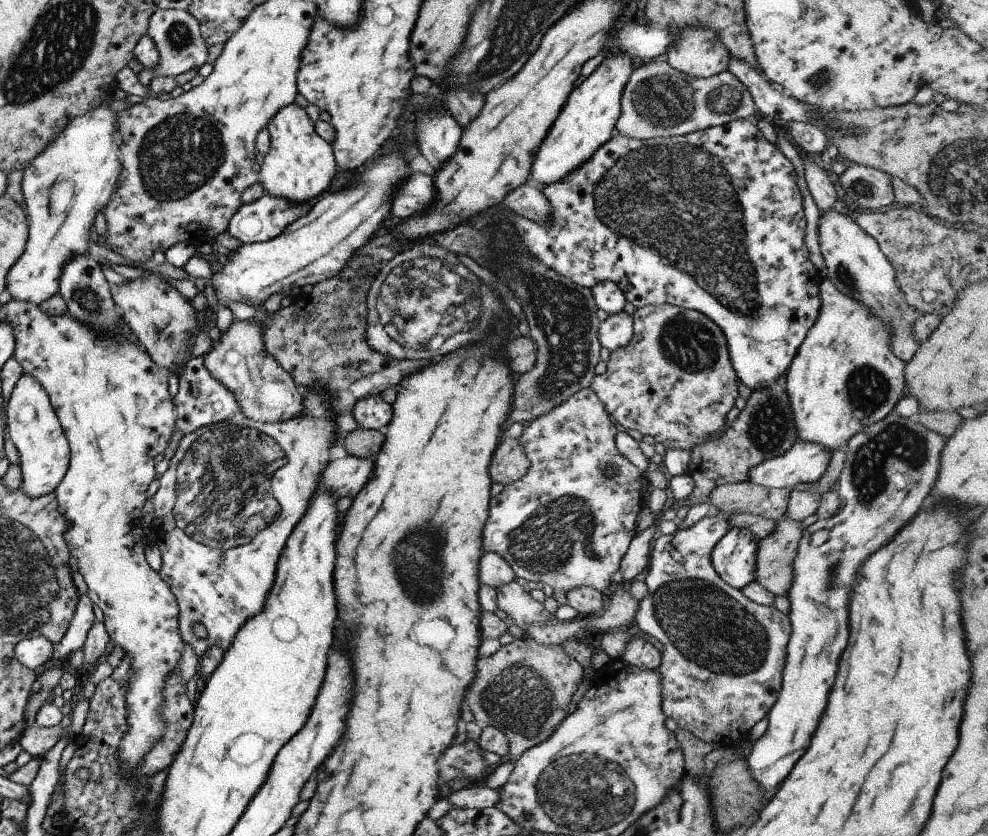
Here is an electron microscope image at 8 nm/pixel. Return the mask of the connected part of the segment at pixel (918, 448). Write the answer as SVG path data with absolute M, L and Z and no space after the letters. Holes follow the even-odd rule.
M888 414L847 440L843 449L843 468L837 482L836 493L840 498L840 507L831 518L817 519L811 526L802 530L802 537L792 562L791 586L786 594L790 604L787 618L791 634L786 644L781 688L777 700L766 714L766 731L757 741L750 744L744 754L751 776L764 791L775 788L789 774L797 758L805 752L809 738L817 728L817 720L825 710L827 692L833 686L837 670L837 660L843 648L847 646L847 604L851 592L849 588L855 582L857 568L867 556L885 546L885 542L889 542L893 534L915 516L921 506L921 500L933 488L943 446L945 440L939 434L923 428L914 418L901 418L895 414ZM815 530L827 530L827 540L813 547L809 544L809 535Z

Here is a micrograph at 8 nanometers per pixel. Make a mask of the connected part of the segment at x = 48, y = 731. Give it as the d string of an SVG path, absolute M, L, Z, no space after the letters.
M32 724L24 727L18 743L22 750L28 752L30 756L41 758L61 736L67 737L68 728L61 729L59 726L40 727Z

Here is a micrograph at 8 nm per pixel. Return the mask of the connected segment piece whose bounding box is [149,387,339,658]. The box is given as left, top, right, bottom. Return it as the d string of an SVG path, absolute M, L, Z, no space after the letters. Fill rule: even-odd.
M317 387L306 388L302 396L301 404L302 411L296 417L284 421L260 423L245 418L241 413L235 415L231 420L225 421L225 424L231 424L231 426L254 428L266 434L269 438L273 438L281 447L281 450L284 450L286 456L286 463L272 474L268 490L269 494L273 496L280 506L279 514L273 519L273 522L270 522L244 545L227 549L220 547L211 548L189 538L188 535L183 533L174 523L171 509L176 501L175 466L177 466L177 462L181 460L181 456L187 452L187 448L191 446L191 442L193 442L197 436L201 436L201 428L187 433L180 438L173 456L168 460L168 467L164 470L163 474L157 475L159 486L156 493L151 497L154 511L152 517L153 521L149 529L149 537L152 538L152 542L157 545L160 552L161 566L158 571L159 578L167 584L178 606L177 620L180 637L184 643L189 644L189 646L193 648L198 658L202 656L209 646L219 646L222 652L227 650L229 643L232 641L237 630L240 629L240 626L243 625L249 617L252 617L253 614L261 612L263 602L265 602L265 596L267 596L269 588L273 586L276 564L285 546L286 540L289 538L289 534L291 534L298 520L305 514L310 498L316 490L320 488L320 474L329 462L327 460L329 448L331 448L336 439L339 438L335 421L332 417L332 415L335 417L336 414L333 414L332 406L330 405L330 400L326 392ZM195 622L199 622L199 624L205 628L205 637L198 638L193 634L193 624L195 624Z

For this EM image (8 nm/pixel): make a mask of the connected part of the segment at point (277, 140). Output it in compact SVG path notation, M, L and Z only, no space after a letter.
M295 102L280 108L266 124L266 129L269 143L258 170L258 182L265 194L301 204L327 192L337 164L332 146L315 132L314 123L307 117L305 109Z

